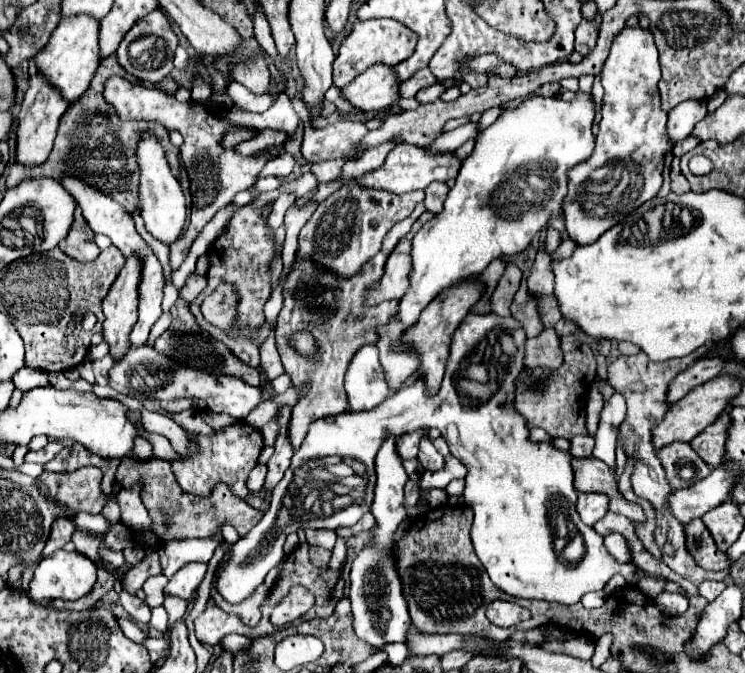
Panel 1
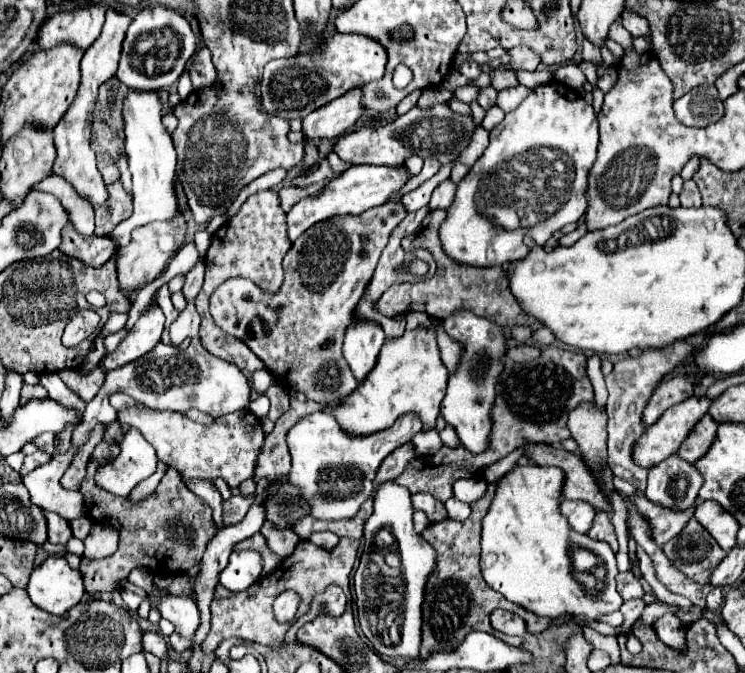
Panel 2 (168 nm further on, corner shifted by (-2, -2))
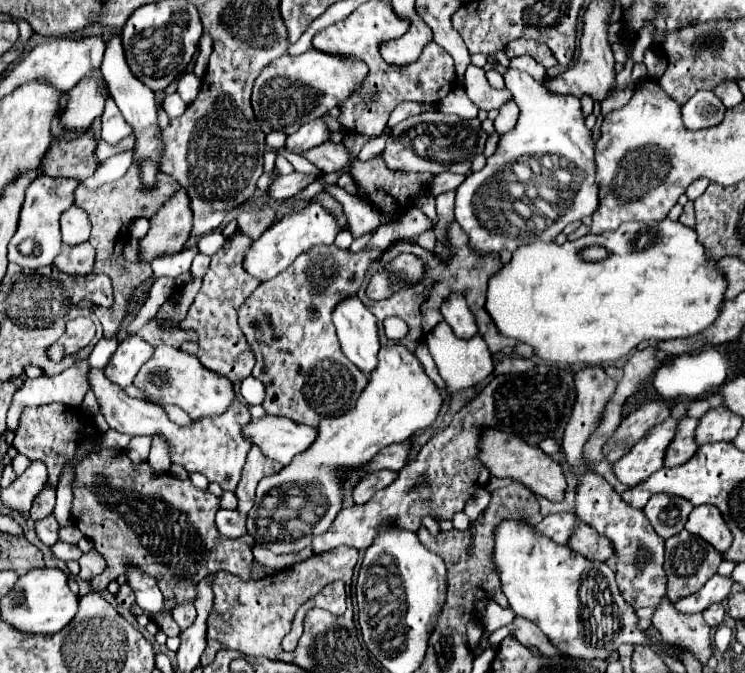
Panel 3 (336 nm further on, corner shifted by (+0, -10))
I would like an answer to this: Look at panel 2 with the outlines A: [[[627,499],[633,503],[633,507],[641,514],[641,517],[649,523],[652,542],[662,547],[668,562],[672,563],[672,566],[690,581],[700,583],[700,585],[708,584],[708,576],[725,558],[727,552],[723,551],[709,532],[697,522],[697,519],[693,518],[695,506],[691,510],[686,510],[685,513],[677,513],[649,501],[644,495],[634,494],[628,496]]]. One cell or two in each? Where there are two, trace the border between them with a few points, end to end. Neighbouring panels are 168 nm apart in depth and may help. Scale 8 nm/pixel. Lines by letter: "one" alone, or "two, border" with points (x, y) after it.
A: two, border (692, 518), (686, 522), (686, 525), (676, 535), (661, 546)

